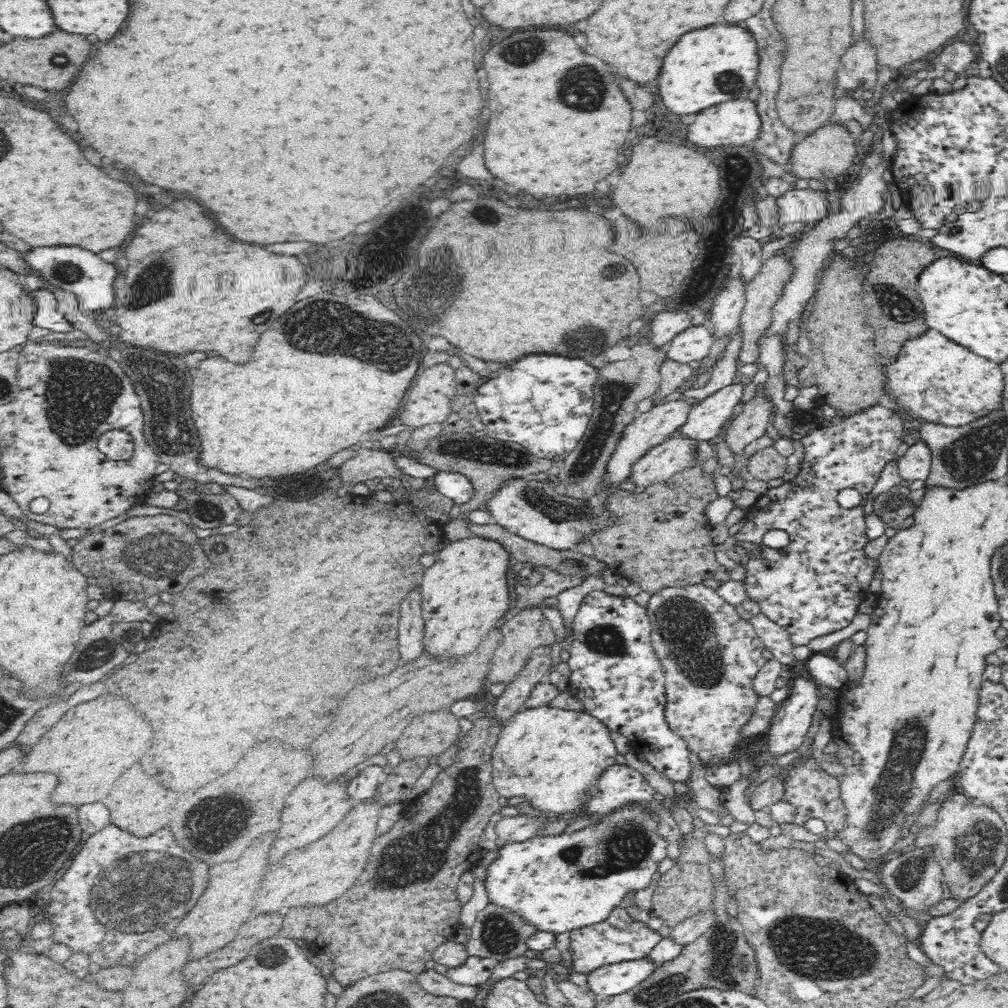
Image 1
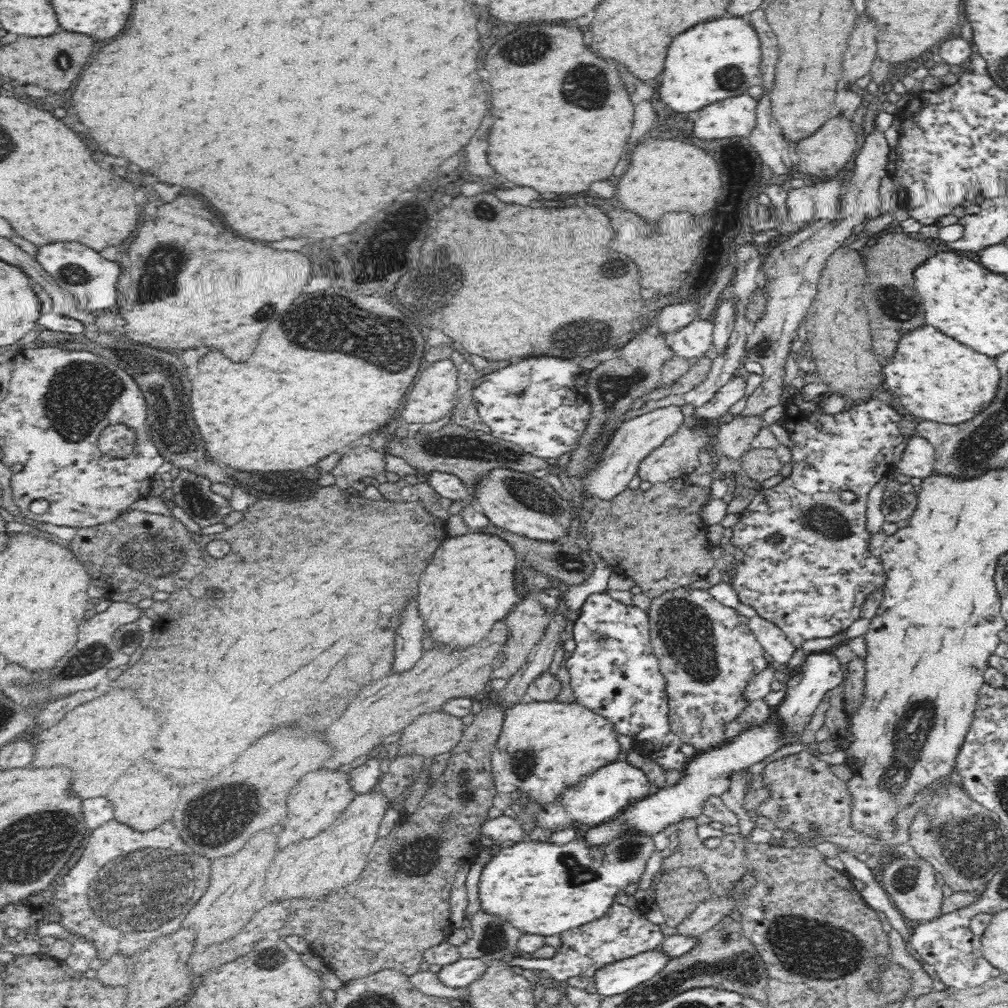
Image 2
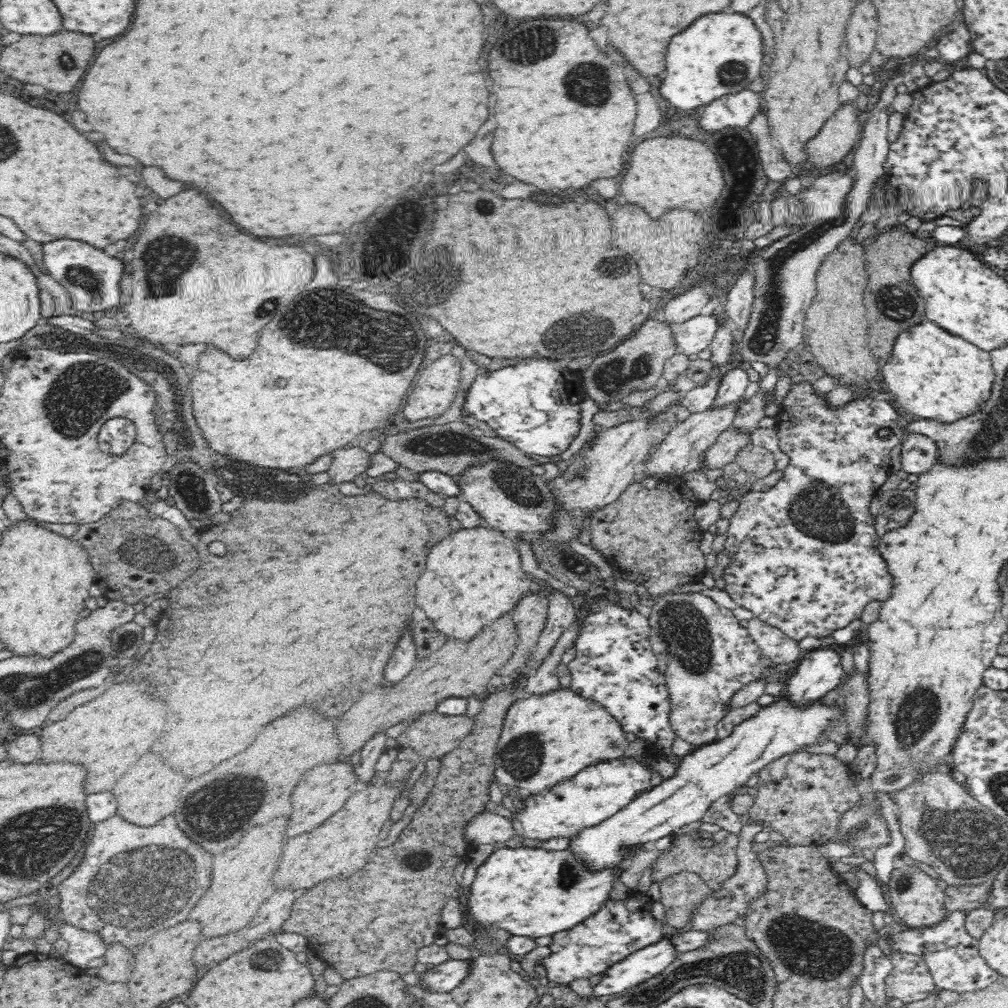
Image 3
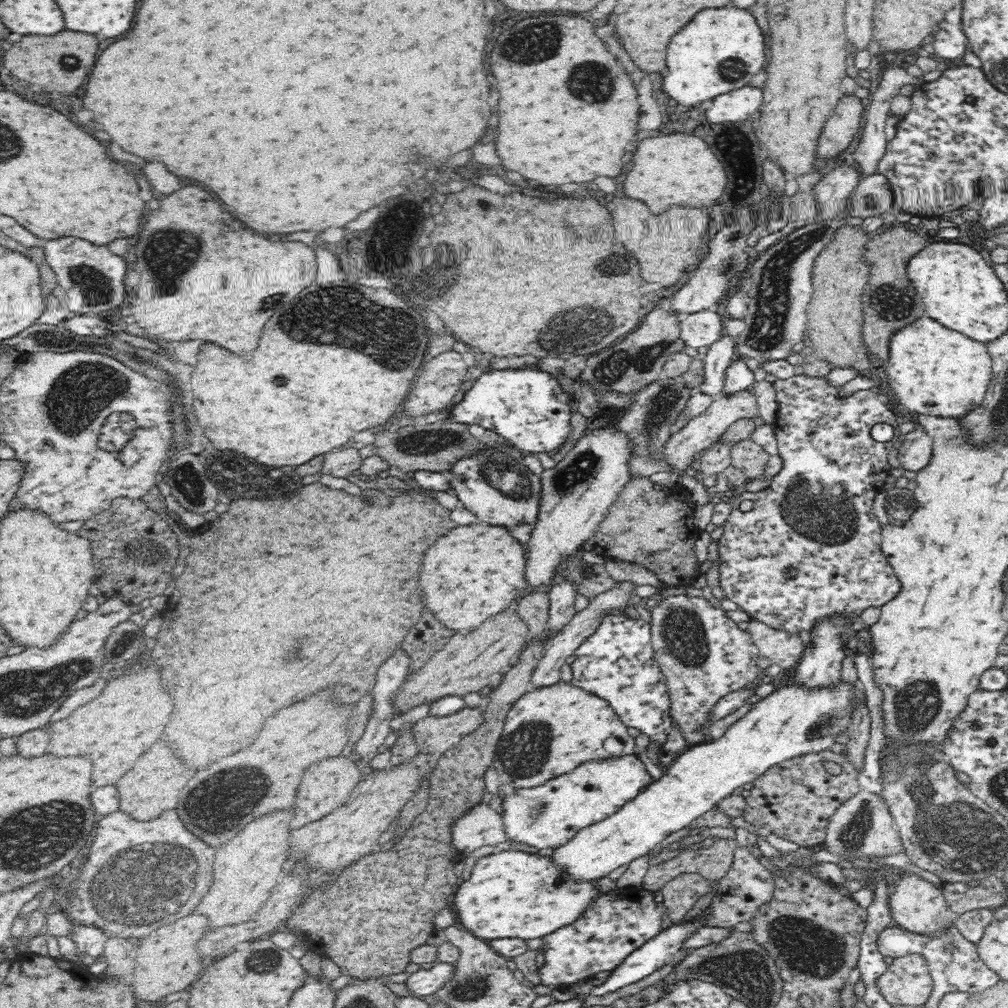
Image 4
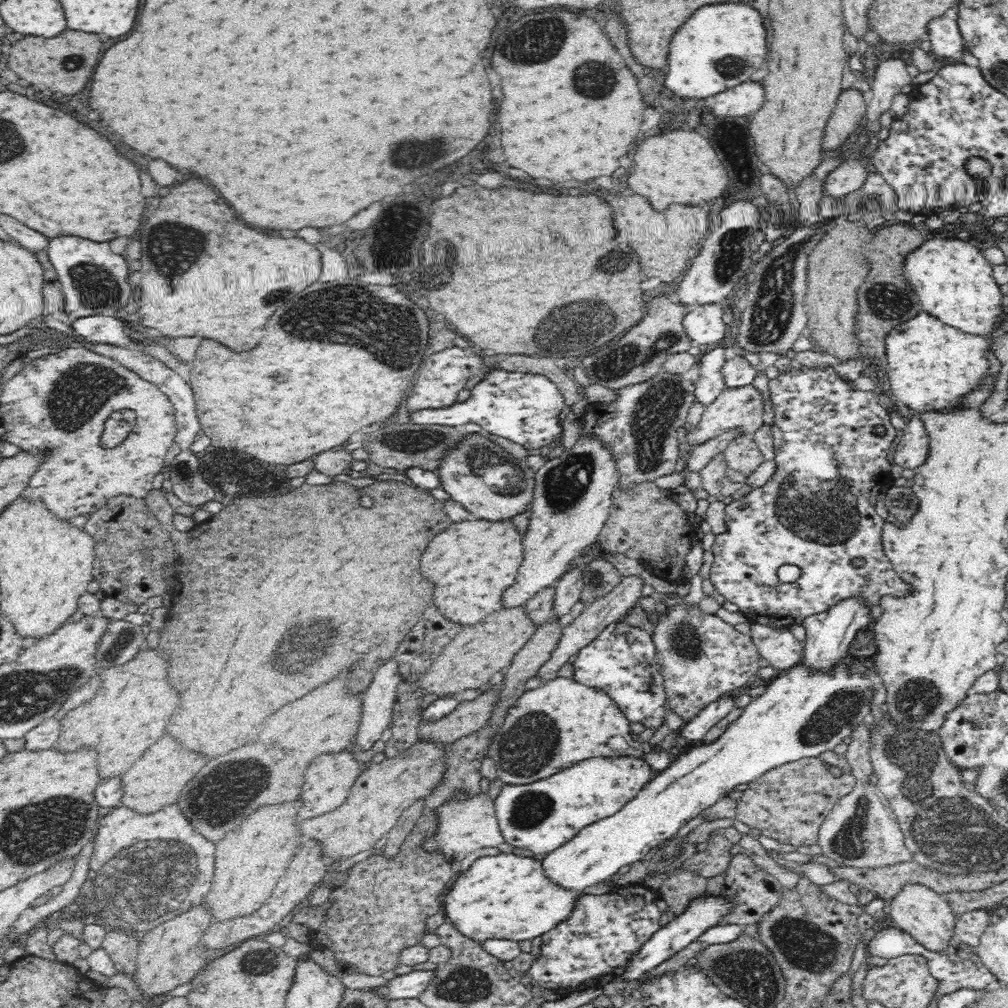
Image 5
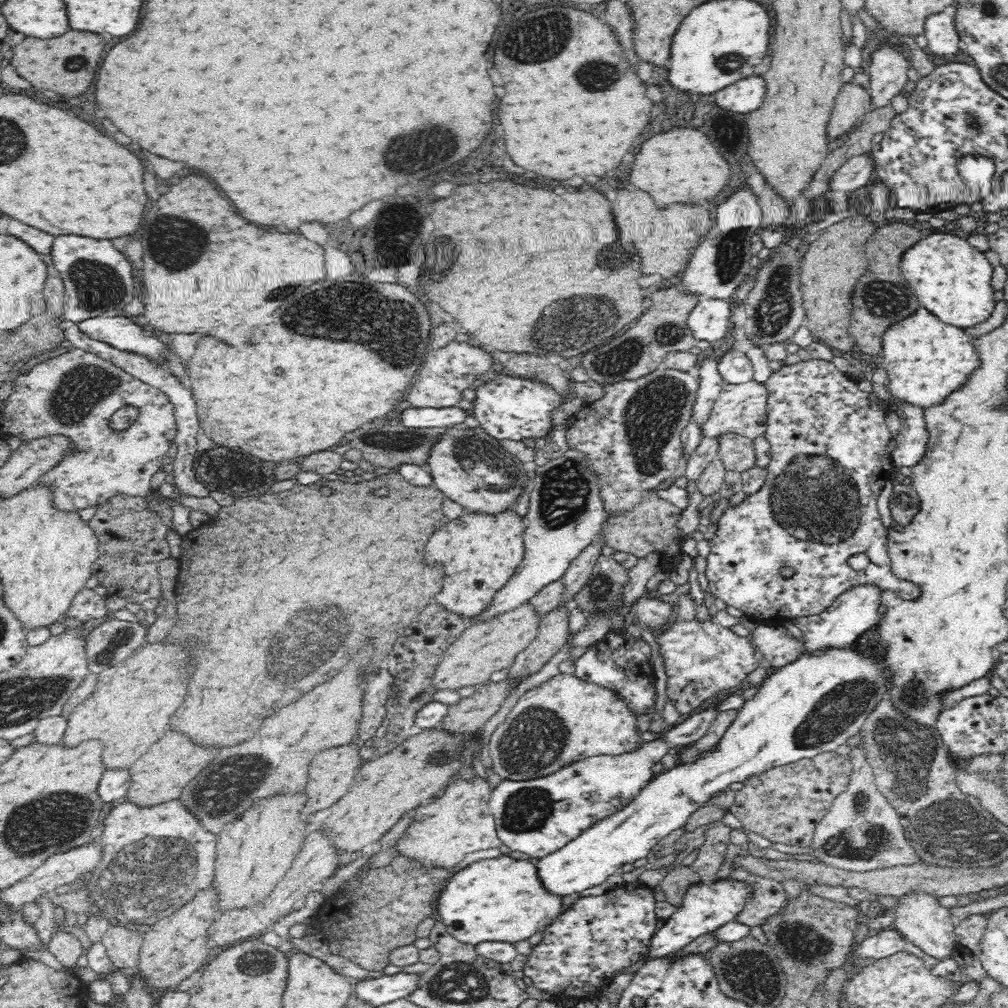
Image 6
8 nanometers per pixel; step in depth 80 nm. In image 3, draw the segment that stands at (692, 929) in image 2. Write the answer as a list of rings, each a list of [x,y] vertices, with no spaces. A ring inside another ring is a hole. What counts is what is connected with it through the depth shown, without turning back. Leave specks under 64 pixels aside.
[[[751,821],[744,824],[740,835],[738,836],[738,847],[736,849],[737,862],[739,864],[738,873],[734,874],[730,880],[726,880],[718,891],[712,891],[702,903],[694,910],[690,919],[690,930],[700,930],[709,932],[717,926],[732,923],[738,916],[743,916],[746,907],[750,906],[750,902],[755,898],[760,898],[766,890],[766,880],[764,869],[758,863],[757,855],[752,850],[752,842],[755,840],[756,834],[764,830],[765,825],[758,825]]]

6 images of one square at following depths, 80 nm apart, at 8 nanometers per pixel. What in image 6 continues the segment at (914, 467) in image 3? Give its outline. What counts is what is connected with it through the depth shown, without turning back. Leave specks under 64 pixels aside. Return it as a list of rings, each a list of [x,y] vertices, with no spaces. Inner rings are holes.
[[[899,406],[903,410],[904,414],[907,415],[906,424],[902,426],[898,433],[895,435],[897,440],[896,448],[891,452],[891,459],[893,466],[914,466],[918,464],[924,454],[926,454],[926,448],[929,441],[929,433],[927,432],[924,414],[922,409],[918,409],[916,406]]]

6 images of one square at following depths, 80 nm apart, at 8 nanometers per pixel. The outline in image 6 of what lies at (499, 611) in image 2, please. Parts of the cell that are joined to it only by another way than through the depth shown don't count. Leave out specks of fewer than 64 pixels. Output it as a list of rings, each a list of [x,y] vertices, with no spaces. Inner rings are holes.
[[[513,509],[498,517],[464,512],[454,522],[442,526],[424,550],[424,562],[440,568],[442,574],[441,589],[432,600],[465,622],[479,618],[492,606],[496,594],[508,584],[522,562],[525,525],[524,518]]]

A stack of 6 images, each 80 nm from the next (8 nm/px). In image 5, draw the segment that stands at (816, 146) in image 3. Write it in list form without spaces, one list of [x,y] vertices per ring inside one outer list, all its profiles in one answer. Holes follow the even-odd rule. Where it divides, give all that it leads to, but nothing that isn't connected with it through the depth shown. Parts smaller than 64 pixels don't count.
[[[856,89],[843,90],[827,119],[821,140],[822,152],[838,150],[850,138],[848,134],[864,123],[866,109],[862,92]]]

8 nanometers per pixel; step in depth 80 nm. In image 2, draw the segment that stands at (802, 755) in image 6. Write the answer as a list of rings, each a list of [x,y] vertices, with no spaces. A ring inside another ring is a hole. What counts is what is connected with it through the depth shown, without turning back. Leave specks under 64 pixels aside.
[[[772,714],[772,717],[768,718],[764,726],[756,726],[756,728],[752,728],[752,730],[746,730],[744,734],[731,738],[731,741],[728,742],[727,745],[720,746],[719,749],[712,750],[712,752],[707,752],[706,754],[698,753],[696,756],[690,758],[677,784],[660,788],[655,794],[640,801],[636,801],[635,804],[626,807],[615,818],[610,819],[608,823],[604,822],[594,826],[586,832],[587,839],[590,843],[595,844],[595,846],[600,846],[610,839],[616,838],[622,830],[630,830],[630,828],[635,828],[635,830],[644,831],[645,834],[654,836],[656,832],[662,831],[662,828],[672,826],[674,823],[678,824],[678,822],[684,818],[697,818],[702,814],[701,804],[706,797],[710,795],[722,795],[730,787],[732,783],[730,778],[734,774],[742,772],[742,770],[747,771],[752,765],[766,760],[768,756],[772,755],[783,746],[783,742],[781,742],[781,730],[779,730],[779,726],[777,726],[777,722],[775,722],[776,717],[777,714]]]

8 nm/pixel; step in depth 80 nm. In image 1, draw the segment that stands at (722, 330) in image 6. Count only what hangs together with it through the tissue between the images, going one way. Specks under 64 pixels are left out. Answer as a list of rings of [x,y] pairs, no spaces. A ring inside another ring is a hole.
[[[692,325],[672,338],[665,347],[666,358],[678,364],[702,361],[710,354],[714,342],[712,331],[702,325]]]

